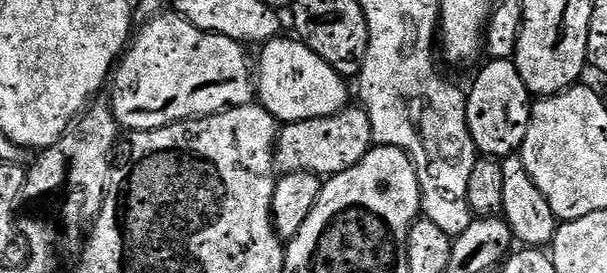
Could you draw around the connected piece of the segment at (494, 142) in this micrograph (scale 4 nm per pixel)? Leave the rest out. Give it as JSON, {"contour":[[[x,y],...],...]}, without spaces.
{"contour":[[[512,59],[492,61],[476,77],[472,90],[468,89],[467,123],[473,143],[481,154],[489,153],[496,159],[515,154],[526,139],[532,121],[533,102],[528,102],[530,89],[516,69]]]}

